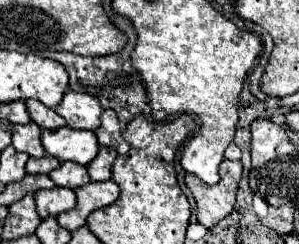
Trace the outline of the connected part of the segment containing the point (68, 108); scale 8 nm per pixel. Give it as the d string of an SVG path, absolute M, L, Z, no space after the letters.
M67 90L61 104L55 108L57 114L61 114L69 128L75 130L97 130L99 116L103 112L97 98L85 94L85 92L73 92Z

